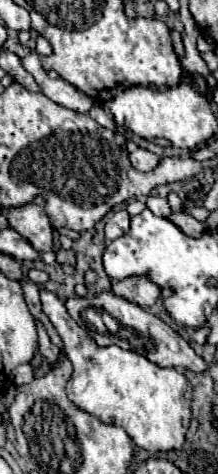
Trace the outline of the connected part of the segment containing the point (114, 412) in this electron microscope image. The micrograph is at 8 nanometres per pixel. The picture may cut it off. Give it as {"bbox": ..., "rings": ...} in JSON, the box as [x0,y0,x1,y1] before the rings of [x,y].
{"bbox":[41,289,191,455],"rings":[[[41,289],[41,307],[63,339],[65,353],[73,363],[73,375],[67,381],[67,397],[79,409],[99,417],[103,423],[123,427],[133,443],[151,455],[181,451],[191,421],[191,385],[187,399],[187,377],[171,367],[157,367],[139,353],[125,351],[115,345],[95,345],[85,329],[71,319],[65,303],[47,289]]]}

